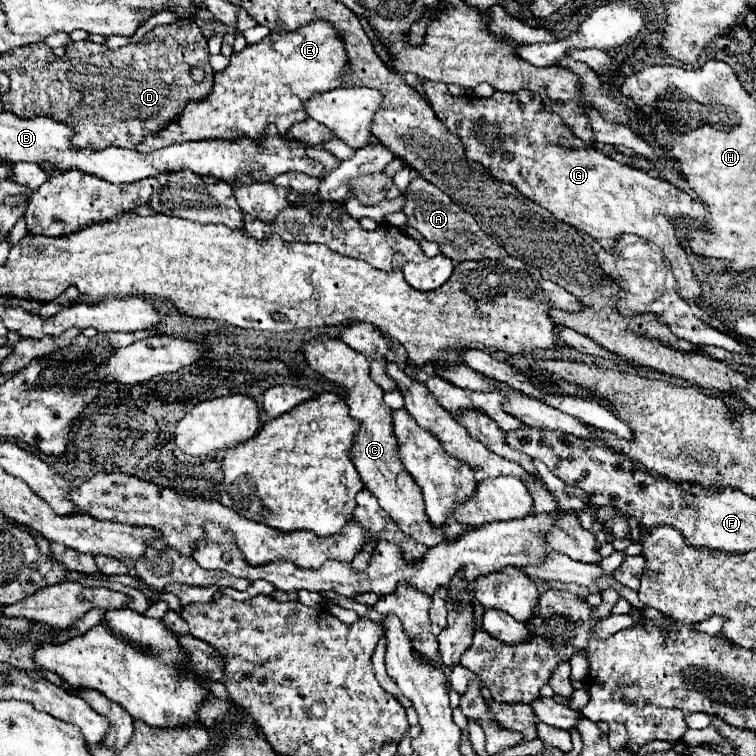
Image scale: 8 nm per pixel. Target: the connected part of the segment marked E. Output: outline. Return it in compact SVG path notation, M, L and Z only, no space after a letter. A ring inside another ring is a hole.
M312 22L308 26L302 26L292 32L270 32L264 40L258 44L248 44L240 54L232 54L228 68L224 72L216 72L216 84L214 92L202 100L202 102L190 102L180 116L180 120L174 120L164 128L158 136L146 138L142 144L136 146L136 150L154 152L162 146L170 146L174 142L186 142L186 140L206 140L206 138L224 138L224 140L238 140L238 138L252 138L252 140L264 140L266 128L270 124L276 124L280 136L286 136L290 128L298 122L308 120L308 114L304 110L304 102L312 98L312 94L324 94L328 90L340 88L344 82L344 72L348 72L348 54L344 50L344 38L340 38L338 30L328 22Z

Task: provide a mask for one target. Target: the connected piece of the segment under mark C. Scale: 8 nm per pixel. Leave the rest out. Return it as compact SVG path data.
M326 334L314 336L312 340L304 342L300 352L314 372L344 386L350 416L356 416L358 420L362 420L360 432L356 434L354 446L352 446L352 462L356 470L360 472L364 486L372 490L372 494L378 498L380 506L390 514L390 518L406 534L410 534L414 540L430 548L440 544L442 540L454 540L462 532L466 532L468 526L458 524L452 516L446 520L446 526L442 530L432 528L432 524L428 522L428 516L424 514L422 492L418 484L414 482L414 478L408 474L408 470L404 470L404 464L400 462L400 458L396 458L396 438L392 438L392 410L382 400L384 390L372 382L370 360L364 354L352 350L342 340L326 336Z

